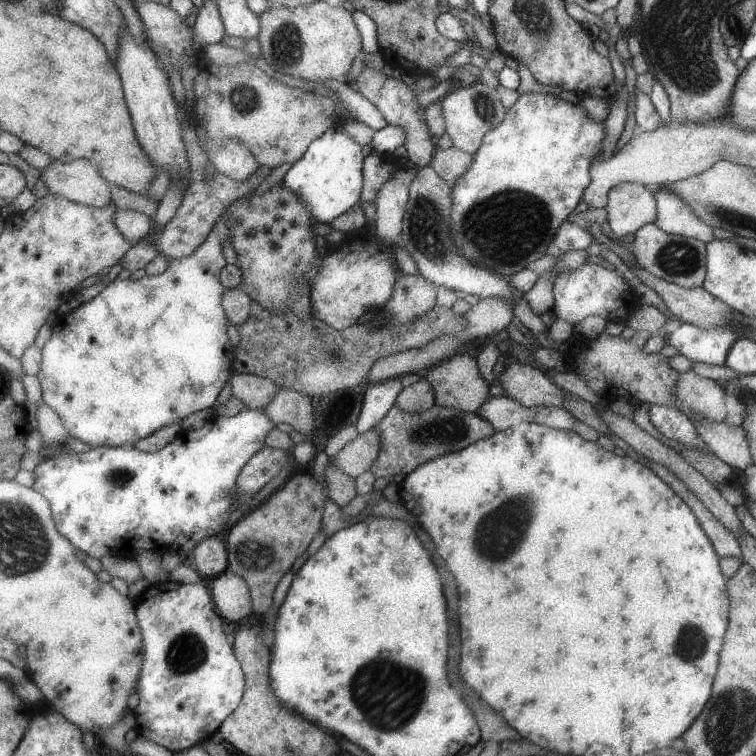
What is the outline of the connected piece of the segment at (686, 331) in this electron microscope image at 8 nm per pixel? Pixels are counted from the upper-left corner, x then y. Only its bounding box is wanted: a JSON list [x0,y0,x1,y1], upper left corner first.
[666,323,739,366]

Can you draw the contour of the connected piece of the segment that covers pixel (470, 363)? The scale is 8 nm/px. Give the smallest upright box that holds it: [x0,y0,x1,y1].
[423,354,490,412]

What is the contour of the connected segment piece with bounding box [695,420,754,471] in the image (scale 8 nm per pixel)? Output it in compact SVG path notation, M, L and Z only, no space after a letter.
M702 420L695 426L706 446L733 469L743 471L754 464L746 432L741 426L707 420Z

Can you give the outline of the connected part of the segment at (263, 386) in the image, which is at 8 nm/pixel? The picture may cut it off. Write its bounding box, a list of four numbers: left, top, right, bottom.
[232,373,283,410]

